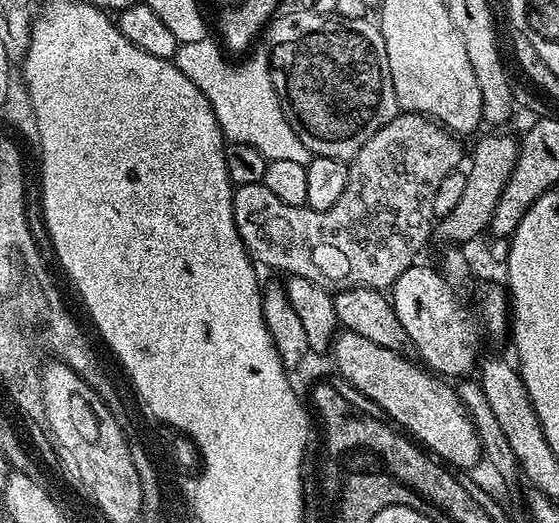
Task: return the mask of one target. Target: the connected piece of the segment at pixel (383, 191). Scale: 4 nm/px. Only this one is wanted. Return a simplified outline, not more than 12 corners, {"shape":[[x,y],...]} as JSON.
{"shape":[[401,112],[331,208],[233,192],[254,263],[388,291],[434,237],[458,135]]}

